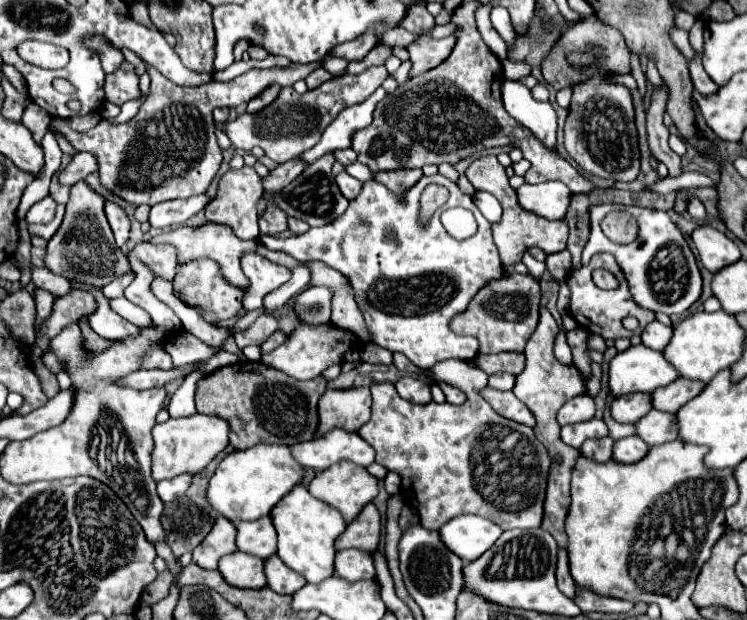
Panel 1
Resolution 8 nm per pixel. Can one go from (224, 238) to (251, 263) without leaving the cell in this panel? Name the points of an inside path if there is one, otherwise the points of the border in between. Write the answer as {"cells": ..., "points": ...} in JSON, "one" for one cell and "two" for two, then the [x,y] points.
{"cells":"two","points":[[249,283],[248,277],[243,274],[243,269],[241,268],[241,256],[245,252],[256,251],[257,254],[263,255],[271,261]]}

